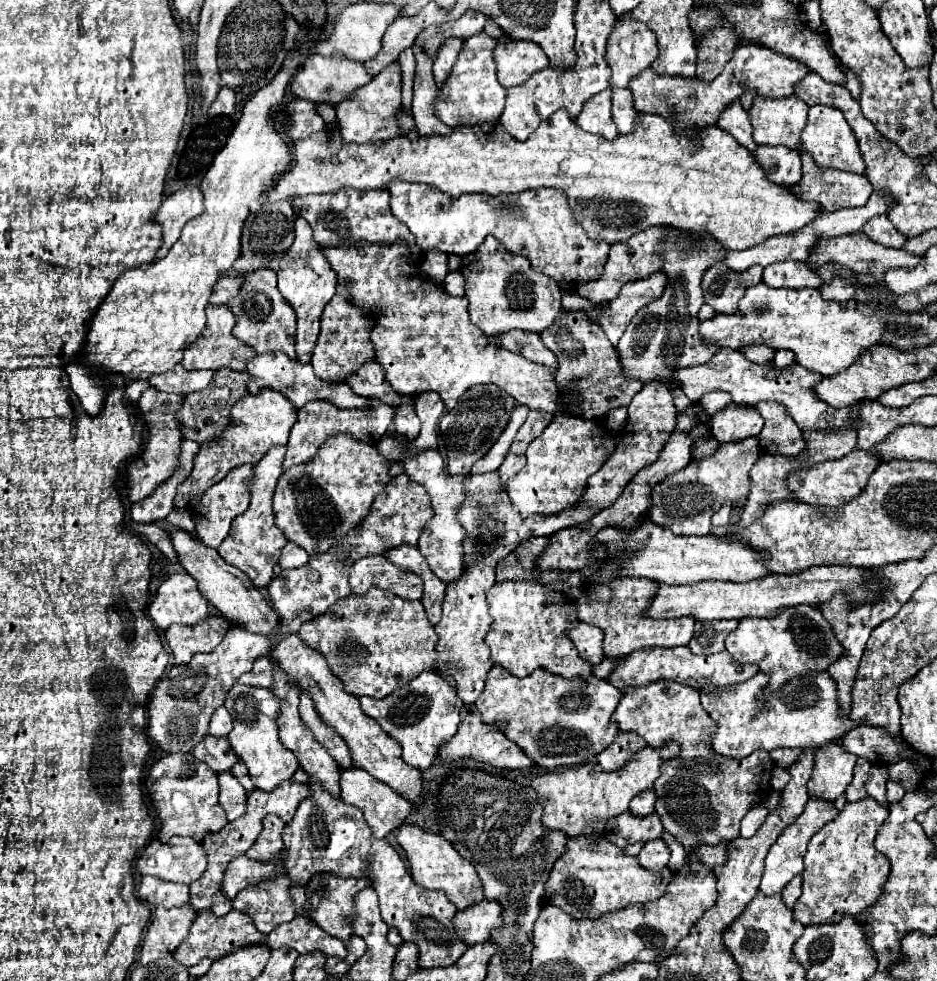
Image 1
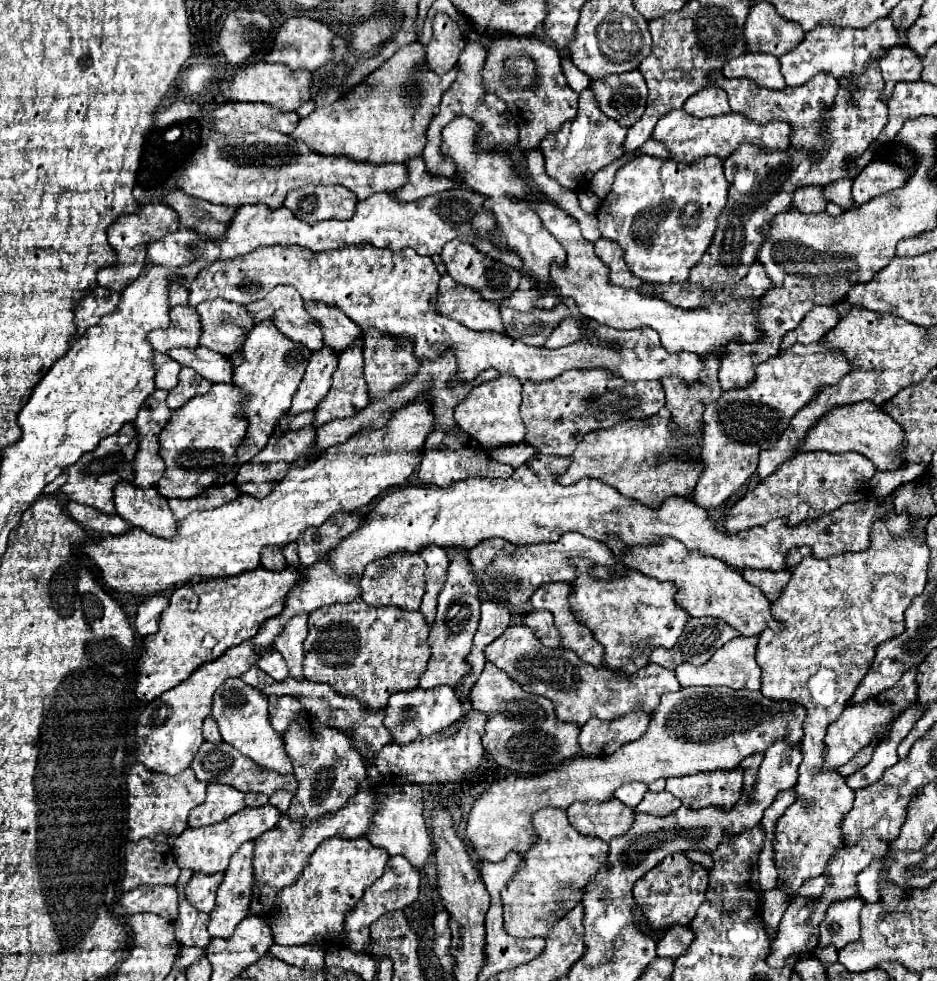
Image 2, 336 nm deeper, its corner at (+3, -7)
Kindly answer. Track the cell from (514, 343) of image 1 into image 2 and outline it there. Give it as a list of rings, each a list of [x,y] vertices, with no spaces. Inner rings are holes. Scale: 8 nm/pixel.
[[[448,273],[440,279],[434,309],[438,313],[444,313],[446,317],[468,325],[474,331],[504,333],[498,305],[480,299],[480,293],[474,293],[474,289],[456,283]]]

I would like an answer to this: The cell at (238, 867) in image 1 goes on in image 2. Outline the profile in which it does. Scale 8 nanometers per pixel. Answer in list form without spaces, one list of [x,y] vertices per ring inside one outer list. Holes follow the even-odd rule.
[[[194,873],[188,881],[188,885],[184,887],[184,895],[186,901],[196,907],[198,911],[210,913],[214,907],[214,897],[216,897],[216,889],[222,881],[222,873],[212,873],[212,875],[204,875],[204,873]]]

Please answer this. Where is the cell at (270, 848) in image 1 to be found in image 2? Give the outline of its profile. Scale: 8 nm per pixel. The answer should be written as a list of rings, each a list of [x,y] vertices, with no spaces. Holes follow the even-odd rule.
[[[244,843],[230,859],[224,879],[218,887],[216,905],[210,913],[208,933],[212,939],[228,937],[234,933],[236,925],[248,915],[250,889],[252,889],[252,857],[254,843]]]

